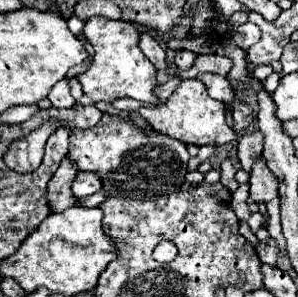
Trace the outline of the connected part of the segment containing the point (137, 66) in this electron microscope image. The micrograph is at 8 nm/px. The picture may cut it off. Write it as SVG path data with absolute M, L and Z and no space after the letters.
M92 17L84 25L84 37L94 47L94 59L92 65L76 75L76 79L82 85L84 95L90 101L116 101L120 97L132 97L144 103L156 103L154 87L156 87L156 67L144 57L144 53L138 49L138 29L136 25L128 21L114 21L106 17Z

